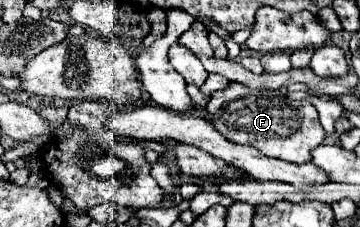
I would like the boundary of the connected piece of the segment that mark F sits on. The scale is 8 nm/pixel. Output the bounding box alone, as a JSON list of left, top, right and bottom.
[207,82,325,164]

